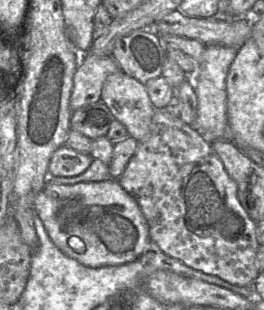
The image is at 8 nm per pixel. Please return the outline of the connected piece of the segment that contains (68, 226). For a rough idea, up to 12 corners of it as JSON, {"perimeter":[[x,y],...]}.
{"perimeter":[[114,178],[47,183],[33,208],[88,267],[132,262],[150,240]]}

